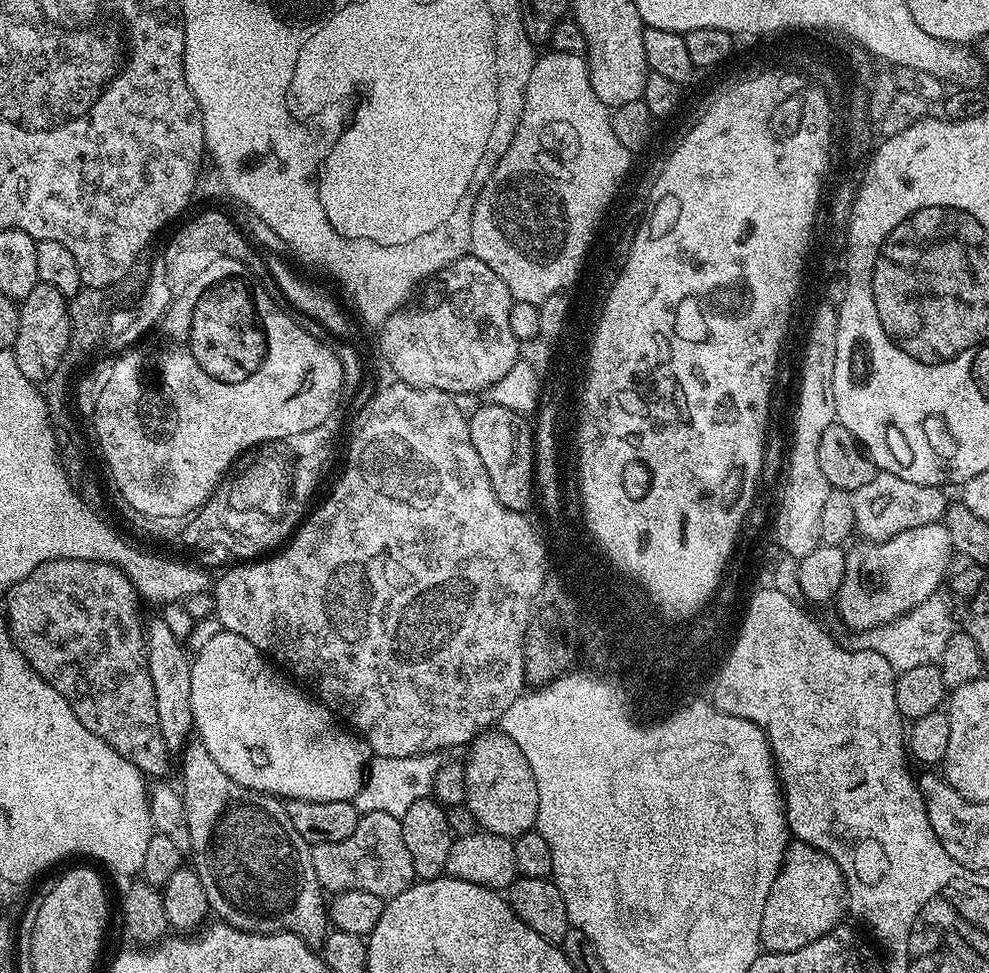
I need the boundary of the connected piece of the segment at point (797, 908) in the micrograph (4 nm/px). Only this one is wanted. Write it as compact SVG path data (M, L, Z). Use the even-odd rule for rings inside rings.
M793 839L784 851L784 861L780 863L778 874L774 878L774 886L770 886L770 894L766 894L766 906L762 910L760 923L760 943L765 952L797 952L802 946L810 946L818 938L841 923L846 916L848 888L844 885L842 870L838 870L838 862L830 858L822 850L810 846L806 842Z

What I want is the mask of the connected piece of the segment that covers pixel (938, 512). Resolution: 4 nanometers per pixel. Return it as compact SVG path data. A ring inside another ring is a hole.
M877 471L866 486L852 493L856 532L866 540L885 540L894 534L902 534L907 528L941 523L950 503L950 496L944 492L947 491L943 487L922 486L889 472Z

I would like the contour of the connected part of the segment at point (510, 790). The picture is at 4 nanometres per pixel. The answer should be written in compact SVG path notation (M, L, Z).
M499 730L481 732L467 752L468 760L463 761L466 803L477 825L490 834L509 838L533 831L538 814L538 786L530 762L526 762L526 754L522 754L516 743Z

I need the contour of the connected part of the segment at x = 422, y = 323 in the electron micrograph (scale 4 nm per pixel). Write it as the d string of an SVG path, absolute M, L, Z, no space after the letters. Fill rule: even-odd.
M466 254L462 258L458 258L454 261L450 266L446 266L419 289L415 300L401 308L400 311L395 312L389 320L385 320L379 329L379 332L381 331L380 348L384 351L384 356L388 359L388 364L392 367L393 374L396 375L393 377L395 377L399 383L409 384L415 388L437 388L443 392L453 394L461 394L460 392L480 392L483 388L484 391L491 389L492 385L497 384L521 359L521 341L516 340L514 338L514 330L510 330L510 310L514 303L510 290L506 286L506 282L502 282L502 278L498 274L494 274L494 270L490 270L490 266L486 266L486 262L482 262L478 257Z

